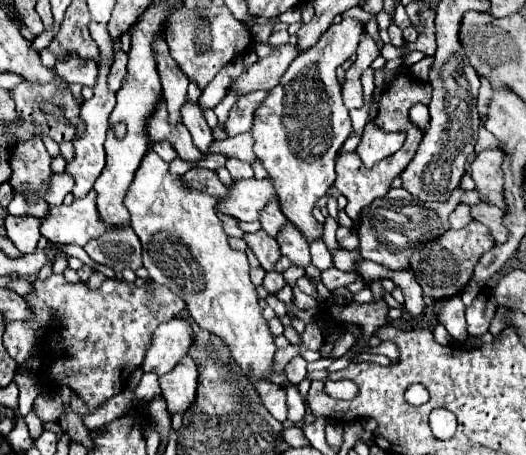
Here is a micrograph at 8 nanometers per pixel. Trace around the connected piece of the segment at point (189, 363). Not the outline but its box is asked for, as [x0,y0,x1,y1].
[159,356,199,414]

